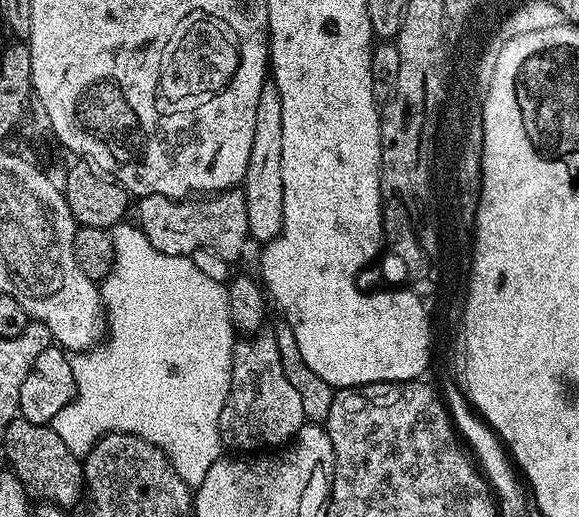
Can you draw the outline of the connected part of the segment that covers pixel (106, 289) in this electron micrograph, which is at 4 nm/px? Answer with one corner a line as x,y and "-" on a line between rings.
119,223
109,230
114,248
114,266
110,269
110,274
102,278
100,282
102,308
108,330
108,336
104,341
106,353
83,351
71,360
70,366
74,372
74,382
78,385
78,392
70,405
64,407
64,411
60,411
60,415
54,417
52,427
56,431
56,435
60,435
64,447
68,447
68,451
72,451
72,455
76,455
79,459
85,458
92,446
106,433
131,433
137,437
143,437
157,449
163,449
167,459
172,463
176,475
180,475
180,479
186,485
196,487
200,483
204,483
204,475
208,475
208,467
212,467
212,463
218,461
224,449
219,435
220,411
228,399
228,391
232,383
232,359
234,358
236,340
236,330
228,315
228,291
223,282
204,275
190,257
164,255
160,251
156,251
156,247
152,247
152,243
148,243
148,239
142,234
142,230
138,228
137,224
126,224

